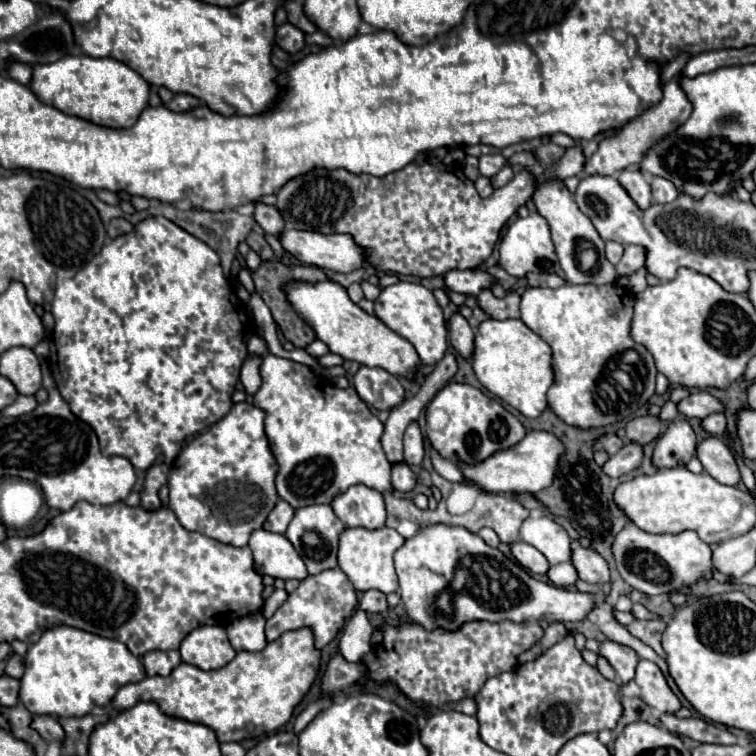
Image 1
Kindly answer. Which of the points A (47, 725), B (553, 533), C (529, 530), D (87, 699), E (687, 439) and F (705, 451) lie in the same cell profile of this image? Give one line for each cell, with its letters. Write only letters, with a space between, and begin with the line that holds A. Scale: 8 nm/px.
A
B C
D
E
F

